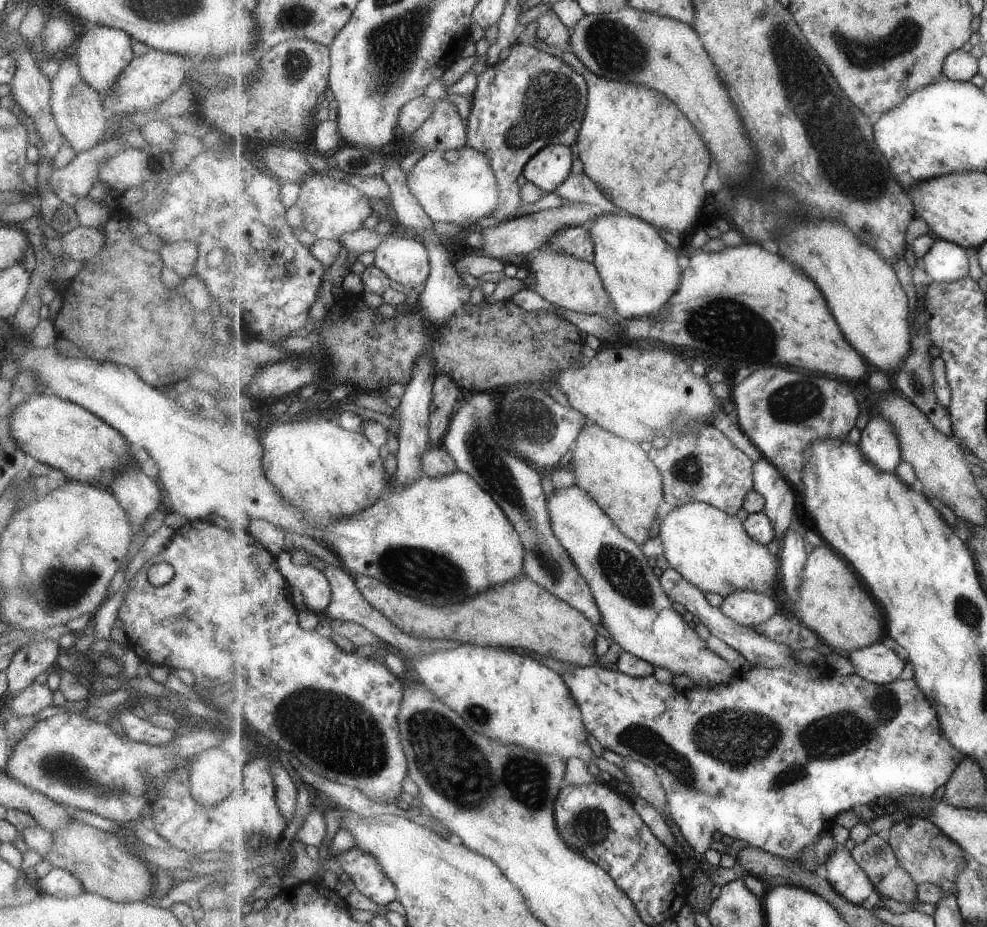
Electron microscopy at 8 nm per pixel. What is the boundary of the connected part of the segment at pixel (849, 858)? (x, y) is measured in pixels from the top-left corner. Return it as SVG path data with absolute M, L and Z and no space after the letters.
M839 845L825 864L823 872L833 888L849 902L863 904L871 894L877 892L870 876L854 859L852 852Z

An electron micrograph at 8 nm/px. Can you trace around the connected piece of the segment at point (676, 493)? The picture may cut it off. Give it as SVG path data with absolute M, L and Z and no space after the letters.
M700 425L695 429L688 429L685 433L680 431L665 447L651 448L649 455L651 460L658 465L664 478L664 501L659 510L659 513L663 515L666 515L672 508L696 502L710 504L735 517L739 514L739 510L744 508L747 494L754 490L754 460L739 450L733 441L715 425Z

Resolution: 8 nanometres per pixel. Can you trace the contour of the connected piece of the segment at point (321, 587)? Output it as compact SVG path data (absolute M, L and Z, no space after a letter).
M281 552L278 567L290 586L297 586L304 597L305 607L320 614L332 601L332 586L328 576L312 565L299 566L291 560L291 553Z

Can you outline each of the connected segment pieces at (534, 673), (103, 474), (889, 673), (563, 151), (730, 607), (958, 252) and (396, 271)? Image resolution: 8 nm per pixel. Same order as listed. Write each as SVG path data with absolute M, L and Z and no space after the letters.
M465 644L459 650L443 649L429 656L408 660L414 666L421 682L434 692L449 708L459 712L475 732L499 740L505 744L519 744L523 748L531 748L535 752L559 757L565 761L579 757L585 762L595 758L589 742L587 742L586 724L582 710L570 688L563 680L562 674L543 666L537 659L519 656L511 650L503 648L481 648L473 644Z
M34 392L28 396L28 401L24 401L14 409L10 413L8 417L8 430L11 433L11 436L14 436L15 442L17 446L27 455L27 457L31 457L40 463L43 463L51 468L52 470L56 470L58 475L63 477L65 480L74 480L86 485L93 485L99 486L102 488L107 489L109 486L109 478L114 476L116 471L119 471L123 466L124 463L127 463L130 460L130 456L128 455L131 452L130 448L128 447L127 441L117 432L114 428L105 424L100 418L97 418L94 414L91 414L87 409L79 408L79 405L76 405L72 401L64 401L59 397L56 397L53 394L35 394Z
M883 644L853 651L846 655L855 672L871 682L886 685L897 681L907 662Z
M549 145L539 151L523 171L526 180L537 186L543 196L555 192L573 172L573 152L567 145Z
M737 591L723 600L720 609L725 616L746 627L756 627L770 621L779 606L771 597L753 591Z
M937 238L937 242L923 258L925 272L933 280L943 283L969 277L967 252L960 244Z
M394 234L373 252L374 266L390 280L414 289L426 284L430 275L430 249L419 237Z

